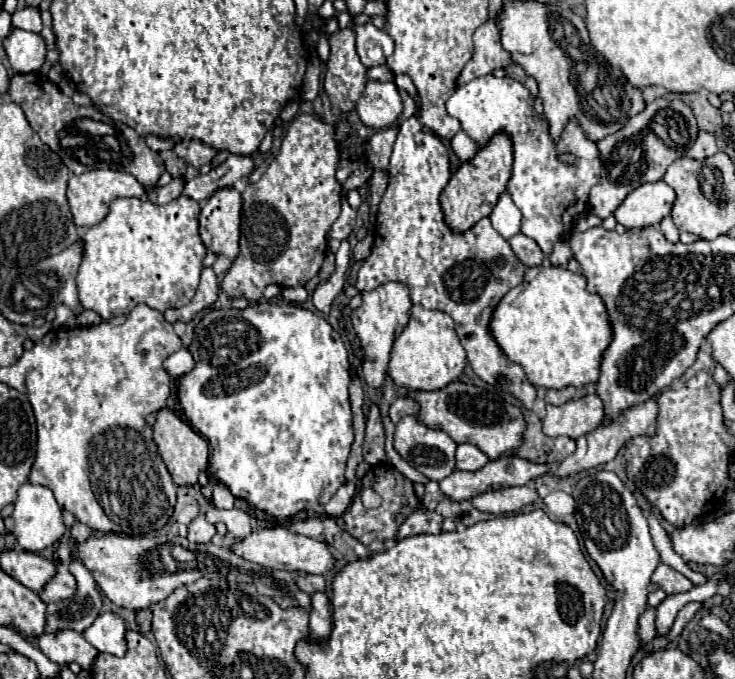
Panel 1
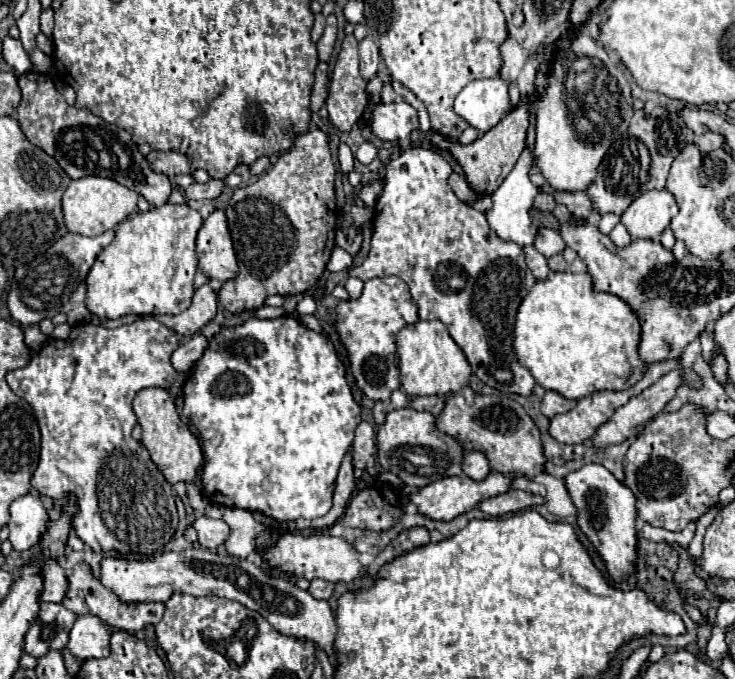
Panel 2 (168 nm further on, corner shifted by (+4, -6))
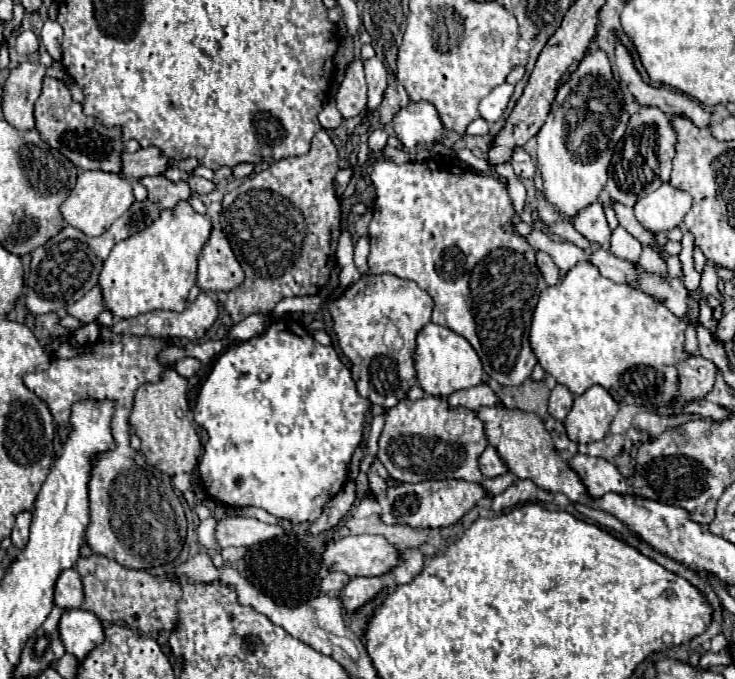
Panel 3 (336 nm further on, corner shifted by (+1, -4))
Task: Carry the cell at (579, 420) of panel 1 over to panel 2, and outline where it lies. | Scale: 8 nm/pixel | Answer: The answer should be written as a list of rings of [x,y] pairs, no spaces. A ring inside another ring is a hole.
[[[674,362],[656,364],[656,366],[648,368],[650,372],[646,374],[646,378],[644,378],[638,386],[634,386],[632,390],[624,390],[624,392],[598,390],[596,394],[590,394],[590,396],[586,396],[586,398],[578,400],[576,408],[572,408],[572,410],[570,410],[570,412],[566,412],[566,414],[556,414],[556,416],[550,420],[550,436],[552,436],[552,438],[556,438],[556,440],[558,440],[558,442],[562,442],[562,444],[582,444],[584,440],[588,440],[588,438],[592,438],[592,436],[594,436],[594,432],[596,432],[596,428],[598,428],[598,426],[602,426],[604,422],[608,422],[608,420],[612,418],[612,414],[614,414],[614,410],[616,410],[616,408],[620,408],[622,404],[626,404],[626,402],[628,402],[634,394],[638,394],[640,390],[648,388],[650,384],[654,384],[654,382],[656,382],[662,374],[670,372],[672,368],[676,368],[676,364],[674,364]]]

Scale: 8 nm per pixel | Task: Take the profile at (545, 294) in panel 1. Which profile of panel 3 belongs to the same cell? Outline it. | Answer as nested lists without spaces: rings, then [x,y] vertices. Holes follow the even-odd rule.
[[[589,262],[577,264],[555,286],[549,286],[539,294],[539,302],[535,306],[529,328],[531,350],[545,374],[553,376],[559,384],[565,384],[575,396],[581,396],[587,388],[599,384],[607,388],[613,398],[631,406],[675,406],[681,412],[715,420],[713,402],[673,402],[673,398],[677,396],[675,366],[679,360],[687,358],[687,354],[683,352],[683,342],[685,322],[681,318],[671,314],[661,302],[653,300],[651,296],[645,296],[643,292],[627,284],[615,284],[609,278],[603,278],[599,270]]]

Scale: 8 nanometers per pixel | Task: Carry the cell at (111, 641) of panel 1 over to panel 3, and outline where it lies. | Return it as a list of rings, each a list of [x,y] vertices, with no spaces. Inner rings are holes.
[[[65,610],[59,620],[59,634],[65,650],[79,662],[83,662],[85,656],[105,640],[99,618],[85,610]]]

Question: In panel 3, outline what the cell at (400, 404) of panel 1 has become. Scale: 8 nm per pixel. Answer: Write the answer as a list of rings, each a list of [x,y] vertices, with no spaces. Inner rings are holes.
[[[479,384],[479,386],[467,388],[467,390],[457,390],[457,392],[449,394],[445,400],[449,402],[451,408],[463,406],[463,408],[469,408],[469,410],[499,404],[499,398],[495,396],[495,392],[487,384]]]

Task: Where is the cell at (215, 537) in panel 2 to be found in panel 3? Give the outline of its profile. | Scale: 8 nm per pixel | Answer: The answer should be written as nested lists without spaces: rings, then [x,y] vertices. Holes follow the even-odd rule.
[[[225,516],[217,520],[217,526],[215,526],[215,542],[219,544],[221,550],[229,546],[251,546],[279,534],[283,534],[279,526],[269,526],[255,518]]]

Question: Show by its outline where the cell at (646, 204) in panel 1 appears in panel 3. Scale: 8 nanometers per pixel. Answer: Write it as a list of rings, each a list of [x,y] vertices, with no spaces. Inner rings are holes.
[[[661,184],[655,192],[641,198],[633,210],[639,224],[657,234],[679,226],[691,208],[691,202],[693,198],[687,192],[677,190],[671,184]]]

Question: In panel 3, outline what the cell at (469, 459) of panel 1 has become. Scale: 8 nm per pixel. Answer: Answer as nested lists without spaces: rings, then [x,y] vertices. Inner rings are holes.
[[[487,446],[485,452],[481,454],[481,458],[479,458],[479,470],[481,470],[481,474],[485,478],[495,478],[495,476],[507,472],[503,460],[497,456],[497,452],[495,452],[493,446]]]

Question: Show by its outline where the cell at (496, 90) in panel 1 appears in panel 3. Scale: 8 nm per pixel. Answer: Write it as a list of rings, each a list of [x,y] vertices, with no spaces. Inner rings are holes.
[[[507,82],[497,86],[497,88],[493,88],[479,104],[481,118],[485,118],[489,124],[495,124],[503,116],[511,96],[513,96],[513,86],[507,84]]]

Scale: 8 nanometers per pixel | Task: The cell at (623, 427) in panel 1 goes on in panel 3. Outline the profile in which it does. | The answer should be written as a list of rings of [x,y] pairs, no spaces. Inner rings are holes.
[[[689,356],[679,364],[679,384],[677,400],[701,400],[713,388],[717,366],[703,356]]]

